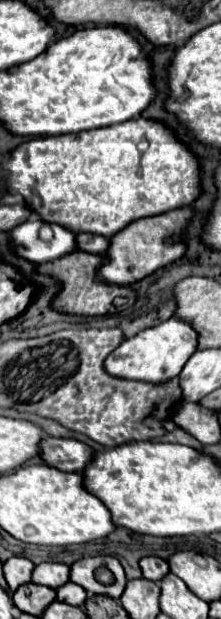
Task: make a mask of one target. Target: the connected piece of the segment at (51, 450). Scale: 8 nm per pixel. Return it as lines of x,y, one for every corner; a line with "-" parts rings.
45,438
41,442
41,458
63,472
83,472
93,460
93,448
75,438

